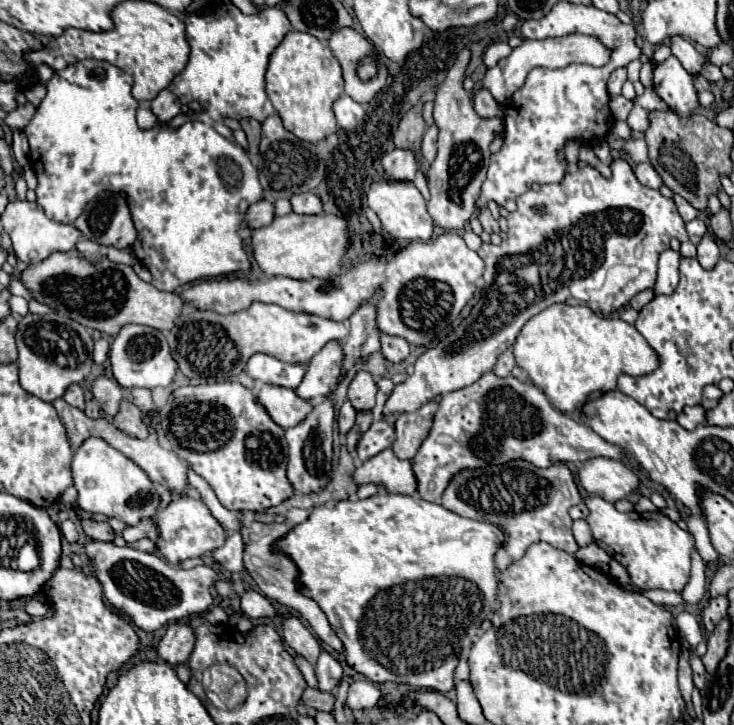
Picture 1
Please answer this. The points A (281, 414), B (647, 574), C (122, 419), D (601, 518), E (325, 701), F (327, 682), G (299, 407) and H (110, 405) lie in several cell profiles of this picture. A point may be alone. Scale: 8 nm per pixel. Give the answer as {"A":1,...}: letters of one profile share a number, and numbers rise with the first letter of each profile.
{"A":1,"B":2,"C":3,"D":2,"E":4,"F":5,"G":1,"H":6}

